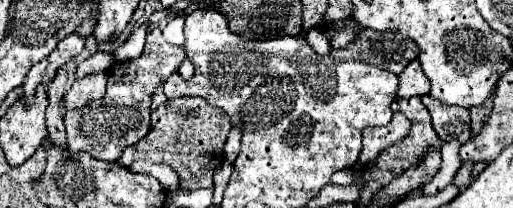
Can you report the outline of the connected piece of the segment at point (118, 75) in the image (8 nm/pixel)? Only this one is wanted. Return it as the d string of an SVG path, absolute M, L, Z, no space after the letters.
M155 28L147 34L143 54L139 58L117 62L109 68L107 92L103 98L89 102L79 110L67 110L65 128L67 128L67 148L71 152L89 152L97 160L117 162L123 150L131 144L137 144L151 128L151 96L173 72L179 70L185 60L185 50L165 42L161 30Z

